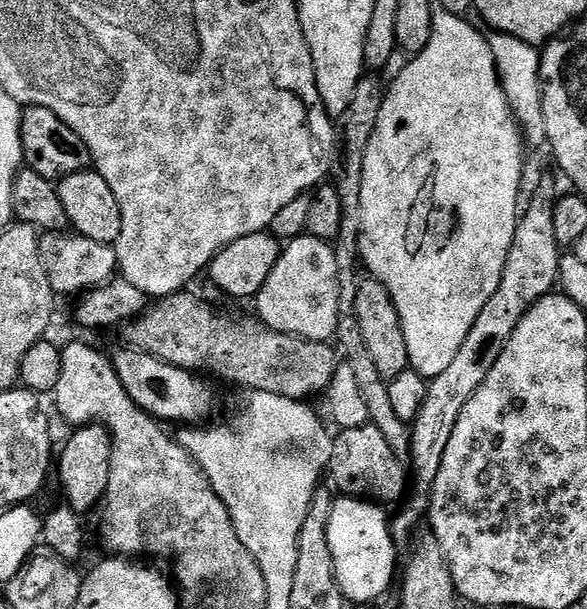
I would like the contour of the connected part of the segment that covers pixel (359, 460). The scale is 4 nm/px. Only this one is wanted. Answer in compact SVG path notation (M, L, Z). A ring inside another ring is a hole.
M369 424L356 429L341 430L338 435L331 440L333 447L327 467L328 477L336 485L337 492L345 496L366 498L376 503L398 498L401 500L404 483L406 481L407 484L408 481L406 471L401 460L392 453L384 435Z

